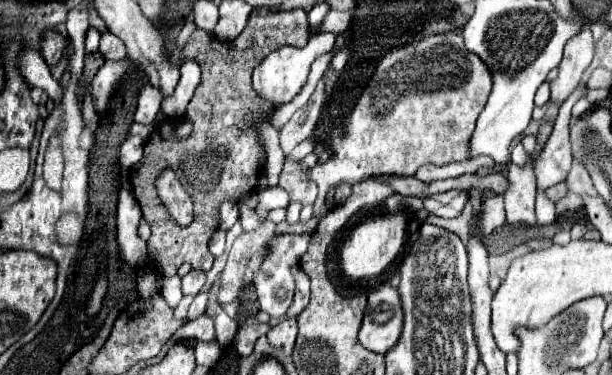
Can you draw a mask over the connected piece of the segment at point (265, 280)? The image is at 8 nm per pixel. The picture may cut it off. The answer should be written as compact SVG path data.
M280 234L280 236L274 236L270 244L272 250L270 254L262 260L262 266L260 270L254 272L254 288L256 288L256 294L258 294L258 302L260 302L260 310L264 310L266 314L270 314L272 318L280 318L286 314L286 310L290 308L292 304L292 298L294 298L294 278L292 278L292 266L296 266L300 262L300 256L304 254L304 246L302 244L308 244L310 238L304 236L304 234Z

